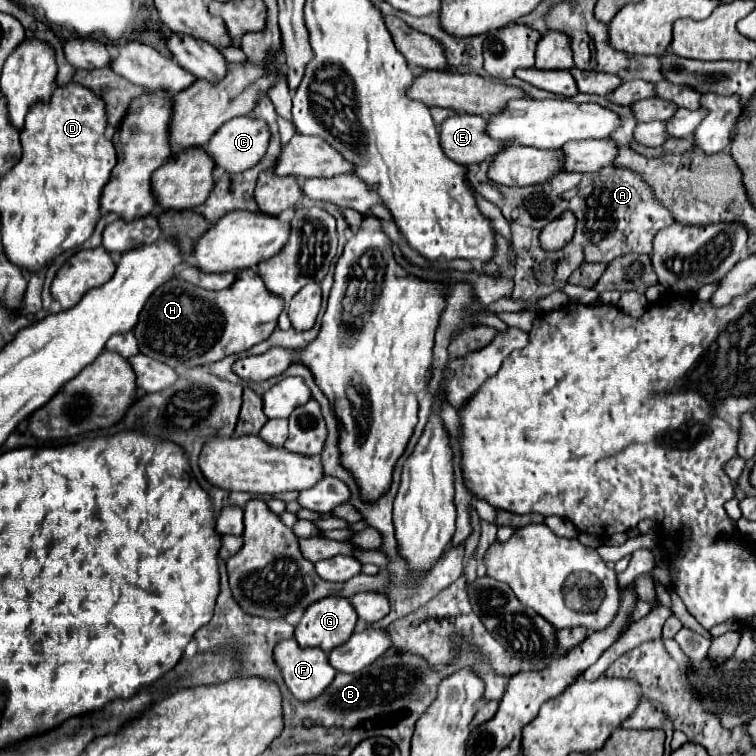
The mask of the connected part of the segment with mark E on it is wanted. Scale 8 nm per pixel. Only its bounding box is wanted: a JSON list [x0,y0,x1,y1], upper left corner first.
[439,114,505,166]

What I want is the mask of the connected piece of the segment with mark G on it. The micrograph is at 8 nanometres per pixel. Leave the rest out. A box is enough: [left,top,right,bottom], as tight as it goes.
[295,596,357,654]

